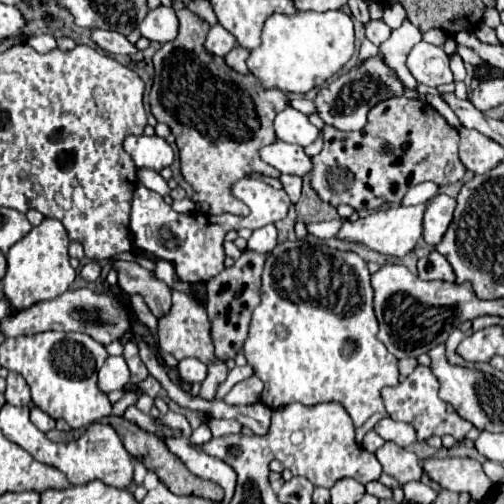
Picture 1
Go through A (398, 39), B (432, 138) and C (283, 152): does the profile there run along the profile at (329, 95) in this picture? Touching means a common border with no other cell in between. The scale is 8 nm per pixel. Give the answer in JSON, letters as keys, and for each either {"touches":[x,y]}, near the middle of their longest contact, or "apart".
{"A":{"touches":[391,70]},"B":{"touches":[366,116]},"C":"apart"}

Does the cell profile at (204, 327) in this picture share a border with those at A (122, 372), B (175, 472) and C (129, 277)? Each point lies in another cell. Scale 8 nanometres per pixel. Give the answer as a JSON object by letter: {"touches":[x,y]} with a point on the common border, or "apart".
{"A":"apart","B":"apart","C":{"touches":[170,304]}}

